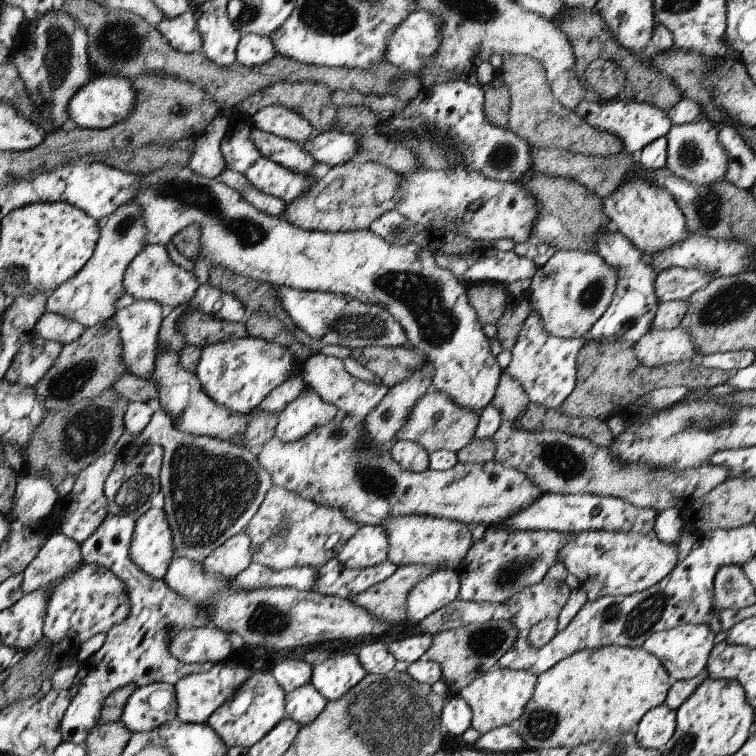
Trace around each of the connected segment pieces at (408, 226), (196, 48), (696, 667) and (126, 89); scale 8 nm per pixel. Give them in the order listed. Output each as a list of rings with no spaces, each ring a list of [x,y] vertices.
[[[394,209],[374,220],[369,229],[387,240],[388,244],[404,246],[413,242],[414,236],[418,234],[419,227],[408,220],[406,216],[402,216],[398,209]]]
[[[192,9],[173,19],[164,18],[157,24],[157,29],[164,35],[171,48],[190,54],[202,51],[202,38]]]
[[[683,624],[653,634],[644,642],[646,652],[656,656],[662,666],[669,671],[672,681],[688,680],[698,676],[706,668],[710,653],[716,645],[716,633],[707,624]]]
[[[97,74],[86,86],[72,96],[68,102],[68,116],[71,127],[82,129],[107,129],[120,124],[124,118],[132,116],[136,108],[136,92],[132,88],[131,80],[127,77]]]

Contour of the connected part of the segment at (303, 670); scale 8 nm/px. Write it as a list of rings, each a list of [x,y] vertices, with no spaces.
[[[288,658],[288,660],[282,660],[278,664],[273,664],[270,671],[278,681],[278,684],[287,693],[311,682],[313,668],[303,660]]]

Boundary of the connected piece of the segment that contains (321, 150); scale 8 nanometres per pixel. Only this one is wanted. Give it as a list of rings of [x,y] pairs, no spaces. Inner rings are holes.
[[[334,128],[332,131],[314,133],[302,145],[304,150],[310,152],[315,162],[324,162],[333,167],[356,158],[360,137],[359,133],[342,133]]]

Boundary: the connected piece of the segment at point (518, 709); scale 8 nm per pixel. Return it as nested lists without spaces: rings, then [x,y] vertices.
[[[494,665],[486,674],[478,676],[474,682],[470,682],[460,696],[468,703],[472,710],[472,724],[474,730],[480,734],[486,734],[494,728],[508,726],[516,723],[524,712],[524,706],[532,698],[536,688],[537,676],[527,670],[510,670]]]

